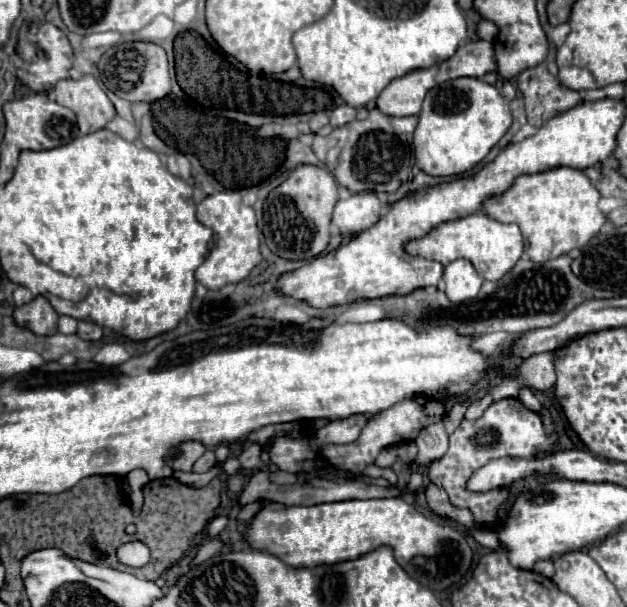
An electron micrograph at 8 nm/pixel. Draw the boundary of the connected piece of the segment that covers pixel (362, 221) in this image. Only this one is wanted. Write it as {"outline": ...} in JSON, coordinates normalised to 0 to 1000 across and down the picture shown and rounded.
{"outline":[[[595,316],[563,320],[550,329],[541,329],[531,349],[531,369],[541,376],[544,389],[563,389],[592,376],[611,349],[611,336]]]}

